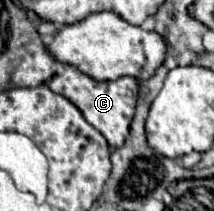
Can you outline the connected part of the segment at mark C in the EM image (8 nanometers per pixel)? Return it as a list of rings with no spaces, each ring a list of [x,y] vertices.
[[[63,66],[63,70],[51,78],[49,88],[69,98],[81,110],[85,120],[105,136],[111,148],[123,146],[129,134],[129,124],[135,114],[135,102],[137,102],[137,80],[135,78],[121,76],[113,82],[97,82],[73,66]]]

